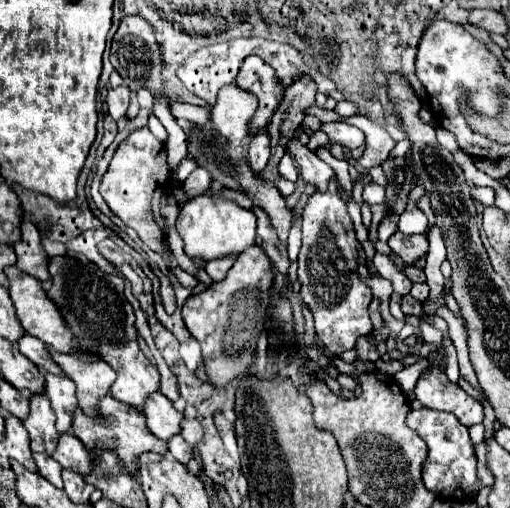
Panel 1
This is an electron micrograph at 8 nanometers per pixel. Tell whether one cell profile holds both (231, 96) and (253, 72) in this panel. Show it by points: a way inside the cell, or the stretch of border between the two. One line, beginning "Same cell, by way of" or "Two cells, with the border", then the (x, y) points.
Two cells, with the border (234, 83), (241, 90), (254, 94), (258, 102), (255, 113), (248, 123), (248, 140)

